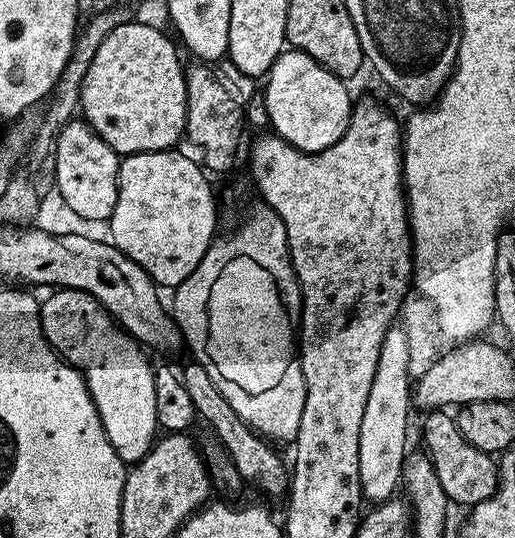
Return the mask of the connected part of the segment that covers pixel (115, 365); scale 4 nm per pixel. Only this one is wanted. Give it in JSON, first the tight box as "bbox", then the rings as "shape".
{"bbox":[40,288,158,464],"shape":[[[63,288],[53,289],[49,294],[52,295],[40,302],[40,323],[46,340],[64,361],[84,375],[84,383],[88,385],[90,396],[98,408],[98,416],[102,420],[102,428],[114,452],[118,452],[118,456],[126,464],[141,462],[152,451],[158,436],[154,412],[154,370],[151,365],[148,367],[148,358],[144,355],[147,353],[131,334],[125,334],[120,329],[112,315],[94,296],[81,290]]]}

